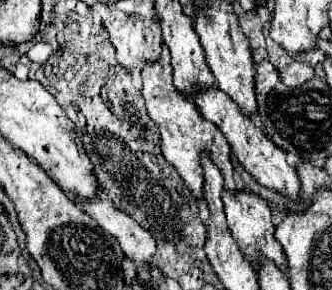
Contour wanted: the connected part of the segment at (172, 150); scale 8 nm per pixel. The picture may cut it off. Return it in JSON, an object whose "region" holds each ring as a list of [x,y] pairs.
{"region":[[[166,46],[162,48],[160,58],[152,66],[144,66],[142,84],[144,84],[142,86],[142,96],[146,100],[148,116],[152,118],[152,122],[156,124],[156,128],[160,132],[162,156],[182,176],[182,180],[186,182],[192,198],[194,200],[204,200],[204,170],[202,170],[202,164],[200,164],[200,158],[202,158],[204,152],[210,154],[210,160],[220,168],[220,172],[224,176],[224,190],[236,194],[238,186],[232,178],[234,166],[230,162],[230,146],[228,146],[226,138],[220,134],[220,130],[216,130],[216,126],[212,126],[212,122],[204,122],[204,118],[200,118],[200,112],[196,110],[194,102],[184,98],[184,94],[176,94],[176,88],[172,84],[170,54],[168,54]]]}

